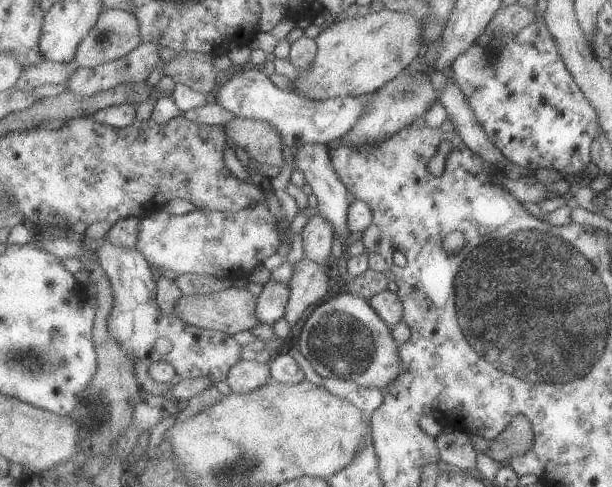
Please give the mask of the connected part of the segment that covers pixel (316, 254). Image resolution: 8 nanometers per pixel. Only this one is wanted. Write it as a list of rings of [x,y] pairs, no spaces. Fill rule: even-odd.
[[[321,213],[311,217],[302,231],[302,236],[305,243],[305,257],[328,266],[335,261],[333,247],[337,233],[329,219],[325,219]]]

